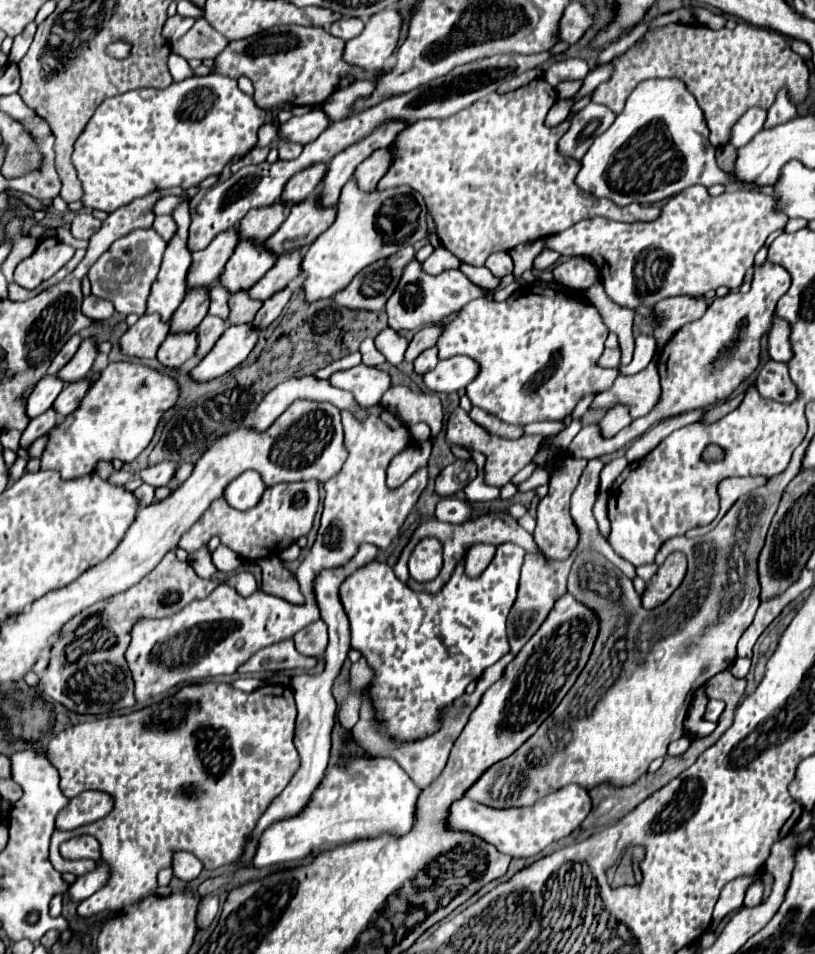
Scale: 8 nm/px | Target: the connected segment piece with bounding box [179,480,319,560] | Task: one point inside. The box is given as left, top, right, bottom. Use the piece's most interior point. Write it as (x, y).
(286, 511)

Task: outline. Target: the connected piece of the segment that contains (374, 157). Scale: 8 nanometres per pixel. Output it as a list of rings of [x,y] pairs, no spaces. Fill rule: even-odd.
[[[379,148],[357,166],[353,178],[359,182],[361,190],[375,190],[377,182],[383,178],[383,174],[387,174],[391,162],[393,162],[391,148]]]

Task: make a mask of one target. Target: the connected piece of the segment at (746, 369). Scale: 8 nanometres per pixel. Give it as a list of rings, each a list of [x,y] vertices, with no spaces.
[[[765,260],[761,266],[755,266],[755,276],[751,282],[751,290],[747,294],[729,292],[723,298],[715,298],[707,312],[685,326],[681,326],[673,338],[665,344],[659,354],[659,376],[661,376],[661,396],[655,408],[643,416],[633,420],[633,424],[621,430],[615,438],[603,438],[599,428],[583,426],[583,430],[573,438],[567,452],[573,458],[597,458],[603,454],[611,454],[631,440],[639,438],[647,428],[661,422],[667,416],[677,416],[689,410],[707,408],[715,402],[725,400],[745,378],[749,378],[759,364],[759,342],[765,334],[769,334],[775,304],[789,290],[791,278],[783,266]]]

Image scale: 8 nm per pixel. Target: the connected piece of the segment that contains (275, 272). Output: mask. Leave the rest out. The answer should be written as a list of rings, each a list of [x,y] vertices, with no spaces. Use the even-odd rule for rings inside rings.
[[[301,248],[295,250],[287,250],[287,254],[281,254],[275,262],[275,266],[251,288],[251,298],[257,300],[267,300],[271,294],[283,290],[287,286],[287,282],[291,282],[299,270],[299,262],[301,262],[303,254]]]

